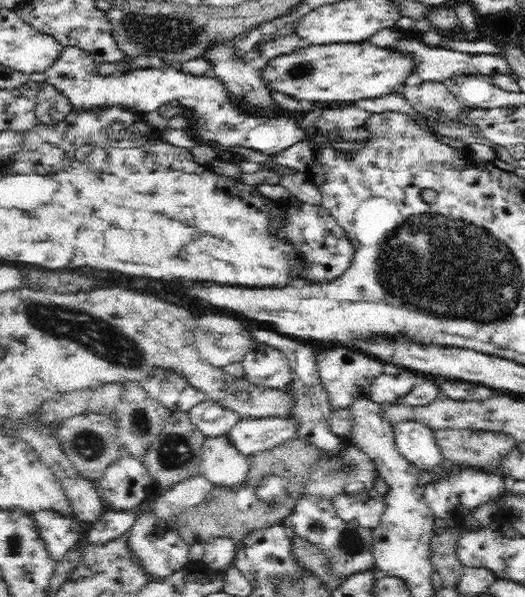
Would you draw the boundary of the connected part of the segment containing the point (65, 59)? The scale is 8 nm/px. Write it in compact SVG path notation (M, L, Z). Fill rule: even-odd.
M75 46L63 47L60 56L52 63L52 66L45 70L44 76L46 82L53 84L62 93L68 94L68 98L73 102L76 109L78 108L96 108L96 106L112 106L112 104L125 104L132 106L136 110L147 113L157 110L164 104L170 104L172 101L179 101L191 119L192 133L198 140L210 140L215 145L220 146L244 146L259 150L266 155L276 155L290 144L302 140L309 130L304 130L297 124L298 115L291 113L278 114L276 117L261 116L260 114L247 114L243 111L242 105L234 100L228 93L227 88L214 76L210 77L192 77L182 73L177 68L167 65L164 68L142 69L141 71L132 71L125 75L108 75L103 77L93 71L96 63L92 61L90 55L81 48Z

